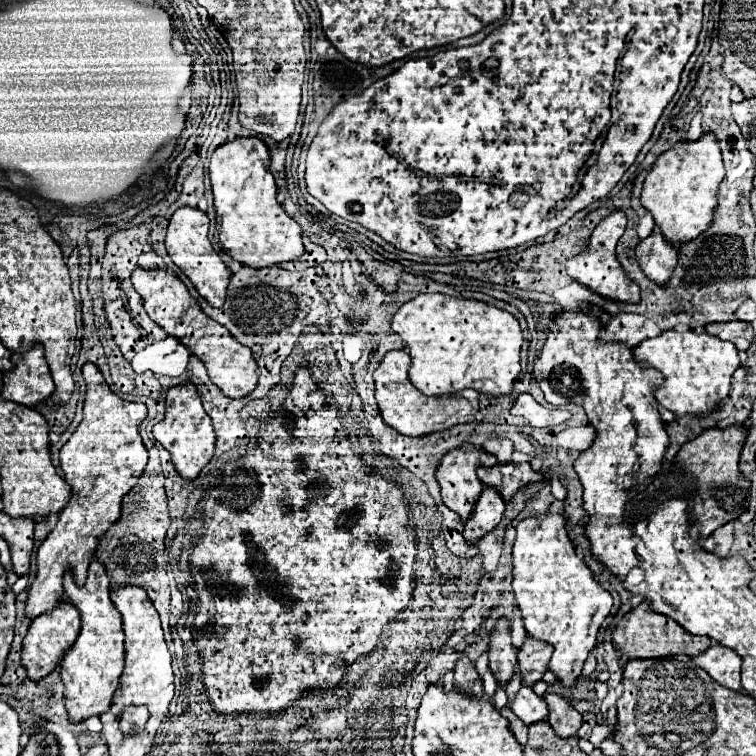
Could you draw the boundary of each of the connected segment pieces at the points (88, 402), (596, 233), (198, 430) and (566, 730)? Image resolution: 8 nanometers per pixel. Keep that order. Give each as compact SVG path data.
M95 364L83 366L83 378L87 384L83 420L69 442L61 448L59 456L59 466L65 474L63 478L73 486L73 496L59 514L59 522L53 532L39 546L37 576L29 586L29 596L25 602L27 620L51 612L67 598L63 590L63 574L67 570L73 572L75 584L83 586L99 538L111 528L115 520L119 520L121 500L131 488L135 488L135 482L147 464L147 450L139 436L139 424L147 416L147 406L139 402L127 402L111 392Z
M617 210L617 212L609 214L607 218L603 218L603 220L597 224L597 228L593 230L591 240L589 240L589 246L587 246L581 254L569 258L569 260L565 262L565 270L567 270L567 274L569 274L575 282L583 284L585 288L589 288L591 292L595 292L597 296L601 296L601 298L605 298L605 300L637 304L637 302L641 300L641 298L639 298L639 286L633 284L633 282L627 278L627 274L623 272L623 268L621 268L621 264L619 264L619 260L617 260L617 256L615 256L615 246L617 246L619 238L621 238L623 232L625 232L625 224L627 224L627 218L625 218L625 214L623 214L621 210Z
M191 382L169 388L165 406L167 406L165 418L153 426L153 436L171 454L173 466L179 472L179 476L185 480L195 480L199 476L199 472L205 468L205 464L213 458L215 432L213 432L211 418L203 410L197 388Z
M547 694L545 700L549 704L549 718L547 718L547 722L551 724L555 734L559 734L559 738L575 736L579 726L581 726L581 714L569 702L565 702L557 694Z

